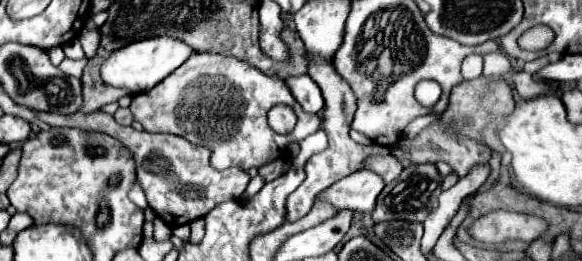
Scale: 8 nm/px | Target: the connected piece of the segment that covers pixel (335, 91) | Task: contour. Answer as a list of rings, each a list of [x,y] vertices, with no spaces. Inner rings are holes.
[[[309,58],[309,72],[307,72],[321,88],[323,92],[323,98],[325,98],[325,114],[323,114],[323,130],[327,132],[329,136],[329,146],[327,150],[323,152],[317,152],[313,154],[307,164],[305,164],[305,182],[287,198],[287,214],[285,214],[285,222],[297,222],[299,218],[307,216],[311,206],[313,206],[313,200],[315,196],[329,188],[331,184],[339,182],[341,178],[357,172],[363,164],[363,160],[367,156],[373,156],[373,154],[389,154],[389,148],[385,146],[379,146],[378,144],[372,144],[370,146],[361,146],[357,142],[351,140],[349,136],[349,130],[351,130],[351,120],[353,120],[353,114],[355,114],[355,94],[351,92],[349,84],[345,84],[345,80],[341,80],[341,76],[335,72],[333,64],[325,62],[325,64],[313,64],[313,60]]]

